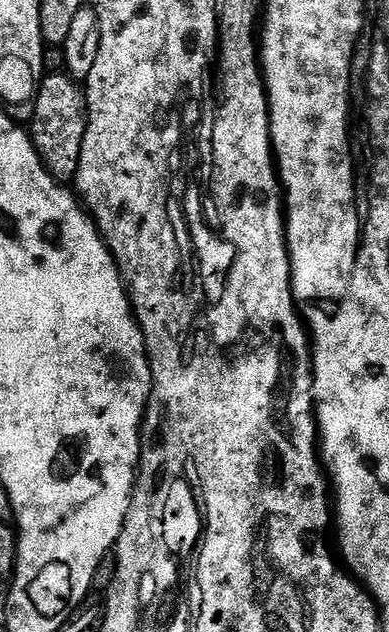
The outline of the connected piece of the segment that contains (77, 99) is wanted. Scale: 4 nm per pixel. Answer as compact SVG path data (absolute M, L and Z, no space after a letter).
M66 71L48 72L39 82L29 132L41 163L55 181L74 182L81 163L86 130L87 94L84 86Z

